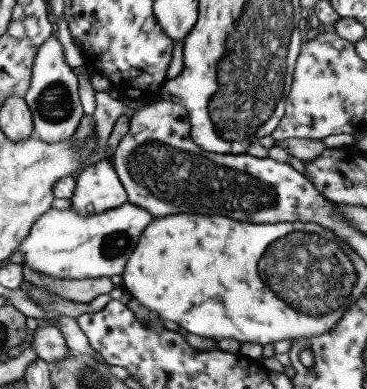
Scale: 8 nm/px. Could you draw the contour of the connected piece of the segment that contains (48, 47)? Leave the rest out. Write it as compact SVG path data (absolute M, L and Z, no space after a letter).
M51 33L43 42L33 59L30 84L22 98L31 112L33 136L45 143L55 143L75 133L83 111L77 96L77 76L65 64L57 37Z

